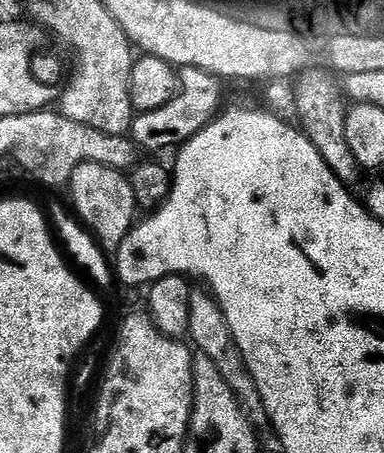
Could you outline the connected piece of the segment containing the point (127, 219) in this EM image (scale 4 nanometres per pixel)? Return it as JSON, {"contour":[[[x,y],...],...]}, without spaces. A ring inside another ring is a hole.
{"contour":[[[86,163],[74,171],[70,182],[71,189],[72,201],[76,204],[81,219],[89,225],[87,228],[99,238],[105,250],[117,249],[126,239],[128,232],[134,228],[132,216],[138,213],[131,180],[119,169],[102,167],[98,163]]]}

